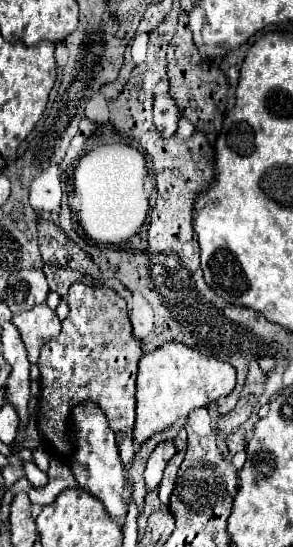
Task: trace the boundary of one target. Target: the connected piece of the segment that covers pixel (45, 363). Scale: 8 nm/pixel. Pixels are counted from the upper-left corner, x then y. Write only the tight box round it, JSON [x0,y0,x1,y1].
[38,282,142,462]

